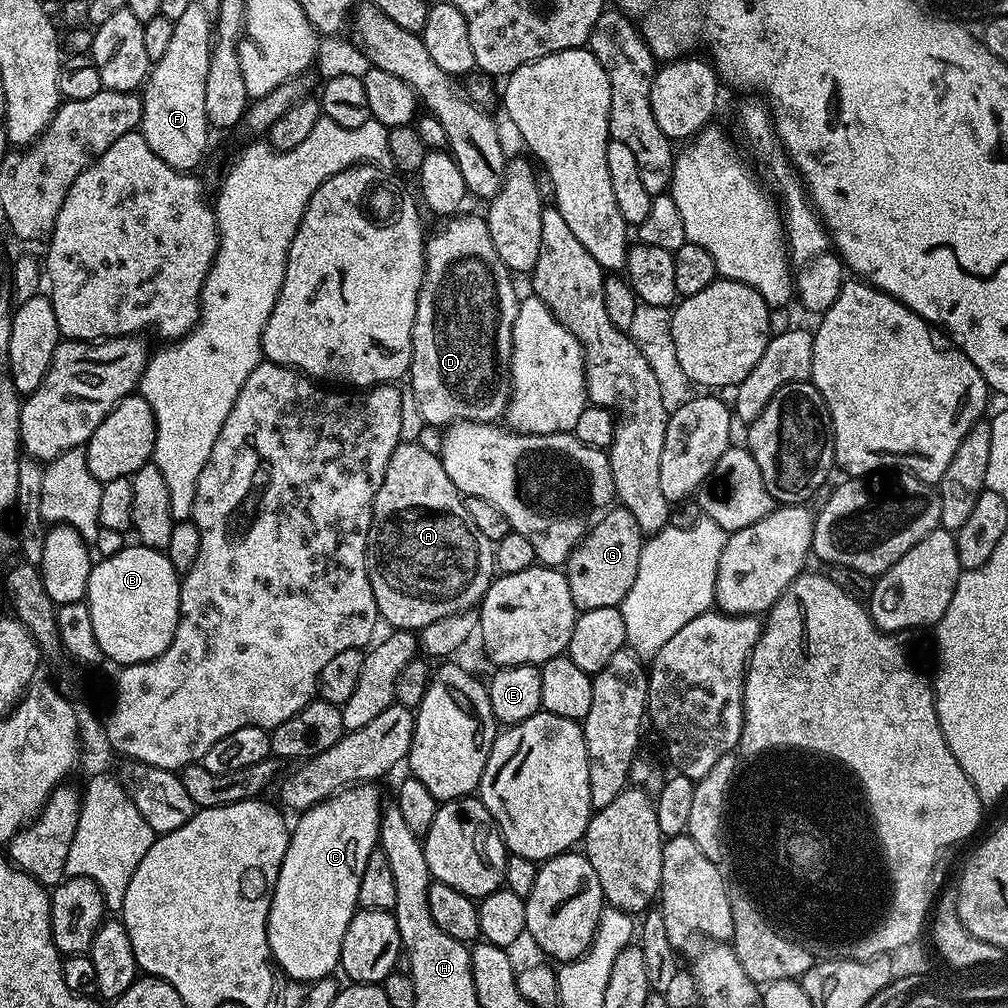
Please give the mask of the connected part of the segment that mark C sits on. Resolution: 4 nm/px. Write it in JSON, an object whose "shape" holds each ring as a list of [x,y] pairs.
{"shape":[[[365,782],[343,788],[313,808],[305,808],[299,813],[297,820],[300,821],[291,825],[286,858],[282,858],[268,911],[268,945],[279,971],[292,980],[327,980],[333,975],[332,971],[340,968],[342,938],[346,938],[346,926],[350,926],[350,918],[358,910],[362,874],[370,854],[377,851],[380,839],[382,803],[376,787],[375,783]]]}

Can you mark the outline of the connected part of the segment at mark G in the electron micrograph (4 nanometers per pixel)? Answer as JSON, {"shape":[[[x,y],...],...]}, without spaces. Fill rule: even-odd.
{"shape":[[[622,506],[609,507],[589,527],[588,533],[580,539],[562,568],[576,609],[585,612],[602,610],[602,606],[619,606],[626,598],[630,586],[634,586],[634,578],[638,574],[638,558],[644,549],[645,539],[645,533],[640,531],[638,522],[634,522],[634,514]]]}

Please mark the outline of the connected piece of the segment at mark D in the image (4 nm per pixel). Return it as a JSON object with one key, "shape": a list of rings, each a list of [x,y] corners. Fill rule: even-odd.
{"shape":[[[456,214],[445,219],[424,245],[424,281],[418,294],[412,331],[410,390],[418,402],[425,425],[447,426],[455,420],[491,424],[507,413],[512,371],[512,331],[521,297],[516,296],[513,273],[498,258],[490,239],[487,219]]]}

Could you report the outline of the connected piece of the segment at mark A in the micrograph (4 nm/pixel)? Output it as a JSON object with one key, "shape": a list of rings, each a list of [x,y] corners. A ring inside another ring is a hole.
{"shape":[[[402,442],[397,446],[394,450],[394,454],[390,454],[390,466],[386,466],[386,474],[382,478],[382,486],[378,490],[378,494],[374,498],[374,502],[372,503],[372,521],[370,522],[370,530],[368,531],[368,577],[370,578],[370,586],[374,590],[374,602],[376,603],[376,610],[381,621],[384,620],[396,630],[419,630],[425,628],[426,626],[430,626],[430,622],[438,622],[442,618],[450,618],[454,614],[458,614],[459,612],[467,612],[469,610],[475,609],[477,605],[479,605],[480,601],[484,599],[484,595],[486,594],[486,590],[492,585],[494,579],[494,573],[496,572],[496,557],[494,555],[494,544],[493,541],[488,540],[486,538],[486,534],[482,534],[482,530],[478,530],[478,526],[474,526],[474,522],[470,518],[470,514],[466,510],[466,506],[464,505],[463,499],[460,495],[460,491],[454,486],[454,482],[450,482],[450,478],[446,474],[446,470],[442,466],[442,462],[440,461],[439,455],[435,451],[432,452],[428,448],[423,448],[423,443],[420,442]]]}

